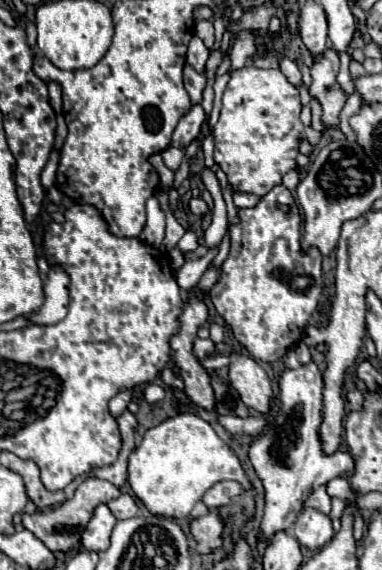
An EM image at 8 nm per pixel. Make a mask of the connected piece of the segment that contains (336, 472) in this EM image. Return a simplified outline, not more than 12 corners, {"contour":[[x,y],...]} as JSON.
{"contour":[[285,370],[281,414],[249,450],[265,488],[257,540],[287,532],[305,500],[355,458],[321,454],[323,374]]}

